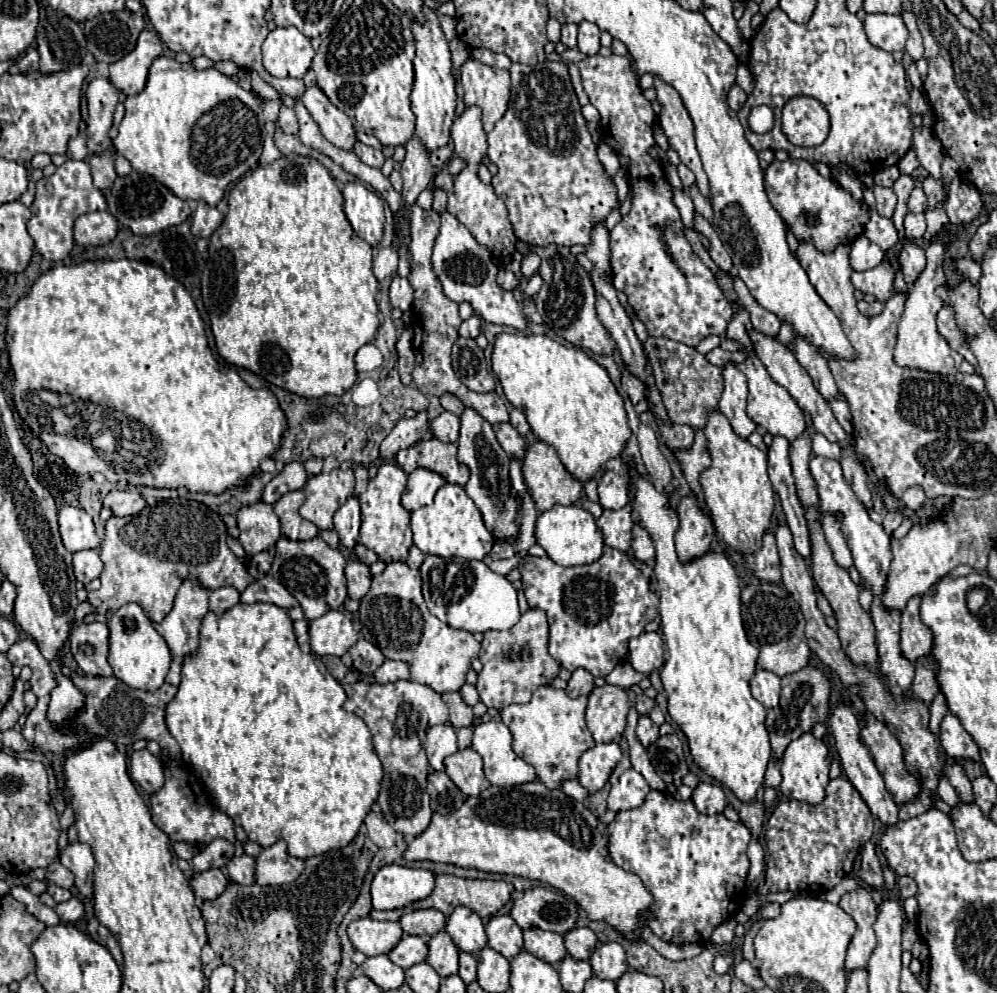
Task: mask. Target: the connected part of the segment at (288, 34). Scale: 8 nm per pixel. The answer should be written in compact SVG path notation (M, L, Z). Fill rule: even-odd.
M277 27L263 43L263 65L273 77L303 77L315 51L297 27Z

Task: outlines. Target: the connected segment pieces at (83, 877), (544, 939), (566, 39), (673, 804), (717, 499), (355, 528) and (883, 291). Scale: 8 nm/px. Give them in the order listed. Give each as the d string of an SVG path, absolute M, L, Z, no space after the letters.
M73 843L67 845L61 853L59 861L75 875L75 889L83 899L93 899L93 869L95 859L91 855L89 845Z
M527 929L523 931L523 939L525 939L525 951L547 963L559 963L567 955L563 935L559 933L549 933L543 929Z
M577 23L561 25L561 43L565 47L575 47L577 45Z
M649 791L649 797L641 807L631 811L619 811L615 819L607 825L607 831L611 861L621 869L639 875L643 885L653 895L647 925L659 939L675 945L705 945L709 943L713 929L737 913L749 871L749 859L745 851L751 841L751 833L741 821L733 823L723 815L703 815L697 813L691 801L677 801L669 793Z
M719 409L707 415L703 435L707 437L711 465L699 475L699 483L703 487L715 531L721 541L737 549L741 555L755 553L761 547L763 533L771 525L775 505L775 493L767 477L767 453L739 437Z
M349 497L349 501L345 501L345 505L341 505L341 509L337 509L335 513L335 531L339 533L339 541L343 547L353 549L355 547L355 539L359 535L359 499L357 497Z
M881 261L875 269L863 271L863 273L853 273L851 275L851 283L855 289L859 289L861 293L869 293L875 295L877 301L885 303L887 299L891 299L895 295L895 271L891 267L889 261Z

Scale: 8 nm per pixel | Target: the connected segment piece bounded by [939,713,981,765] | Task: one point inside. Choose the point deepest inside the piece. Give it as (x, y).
(957, 743)

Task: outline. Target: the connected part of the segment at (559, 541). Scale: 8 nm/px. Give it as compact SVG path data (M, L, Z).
M555 505L553 509L543 511L535 523L535 537L547 555L561 567L589 565L603 553L603 533L595 525L593 515L579 505Z

